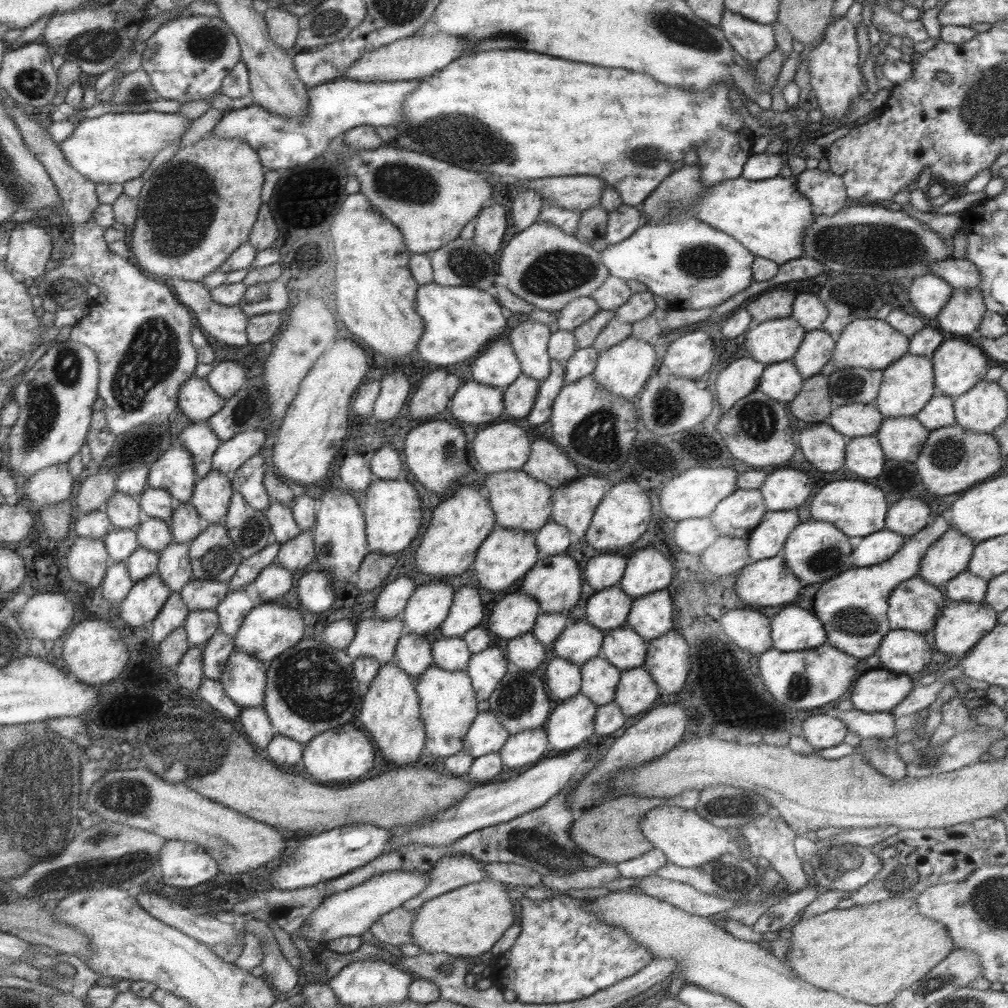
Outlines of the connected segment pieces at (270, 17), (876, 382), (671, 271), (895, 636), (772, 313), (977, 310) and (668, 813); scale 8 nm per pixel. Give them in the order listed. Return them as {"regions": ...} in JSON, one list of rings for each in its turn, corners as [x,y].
{"regions":[[[[269,8],[264,16],[271,39],[280,48],[290,50],[299,33],[299,17],[280,8]]],[[[846,367],[834,371],[828,377],[834,408],[852,403],[872,404],[881,387],[883,370]]],[[[696,219],[666,224],[646,224],[638,228],[630,238],[619,244],[609,244],[601,252],[601,261],[611,276],[623,280],[638,280],[656,296],[668,300],[670,308],[686,310],[720,305],[731,296],[742,292],[752,284],[752,264],[757,256],[738,240],[724,232],[716,231],[710,224]]],[[[890,629],[882,640],[879,653],[882,668],[915,676],[929,666],[932,649],[925,633],[906,629]]],[[[790,290],[762,292],[756,300],[745,304],[746,310],[751,314],[749,328],[753,329],[755,325],[765,320],[790,317],[796,295],[796,292]]],[[[953,288],[950,298],[946,304],[937,312],[933,322],[943,332],[954,332],[956,337],[961,335],[977,335],[979,322],[982,315],[987,311],[983,294],[979,288]]],[[[672,804],[651,808],[639,822],[642,835],[652,844],[652,847],[662,851],[666,858],[681,867],[699,867],[728,852],[728,846],[733,843],[725,829],[714,826],[702,818],[695,809],[684,809]]]]}

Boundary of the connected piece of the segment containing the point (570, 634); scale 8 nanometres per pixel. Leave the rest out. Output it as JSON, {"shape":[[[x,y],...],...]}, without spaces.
{"shape":[[[572,619],[553,642],[554,652],[574,664],[584,664],[601,654],[605,633],[589,620]]]}

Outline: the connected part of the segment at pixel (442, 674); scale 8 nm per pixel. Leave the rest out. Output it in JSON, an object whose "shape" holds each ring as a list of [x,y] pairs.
{"shape":[[[434,664],[413,678],[425,727],[425,746],[434,756],[454,756],[464,749],[472,722],[478,716],[478,701],[472,680],[466,670],[449,671]]]}

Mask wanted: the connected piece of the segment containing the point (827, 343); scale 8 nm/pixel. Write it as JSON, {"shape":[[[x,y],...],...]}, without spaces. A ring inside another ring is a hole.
{"shape":[[[824,329],[807,331],[792,360],[800,374],[807,379],[821,372],[828,359],[832,358],[835,346],[836,341]]]}

